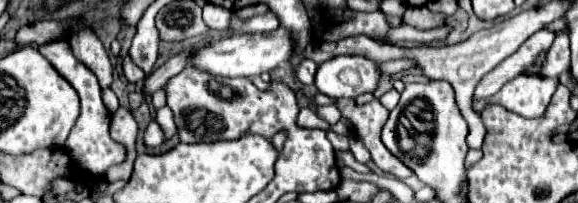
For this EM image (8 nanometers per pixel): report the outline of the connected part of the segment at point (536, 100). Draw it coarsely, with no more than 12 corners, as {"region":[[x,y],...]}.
{"region":[[516,76],[484,100],[472,98],[480,114],[500,104],[518,116],[546,112],[558,78]]}

